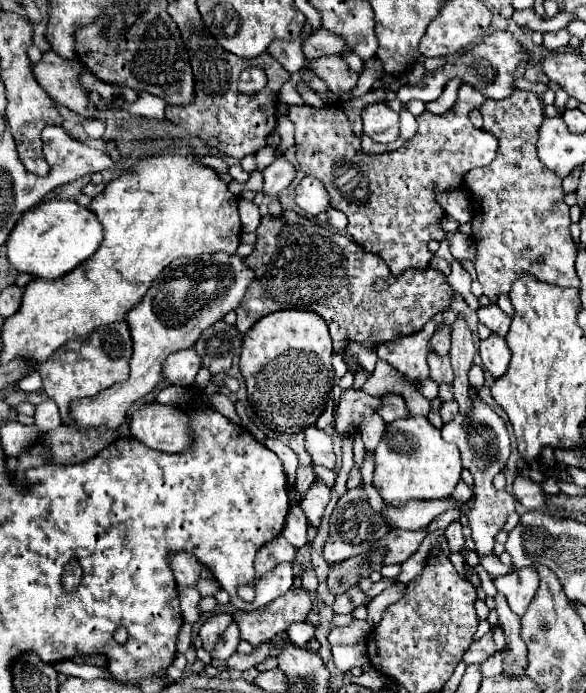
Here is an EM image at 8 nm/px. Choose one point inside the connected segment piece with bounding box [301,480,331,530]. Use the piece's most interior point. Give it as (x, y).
(314, 502)

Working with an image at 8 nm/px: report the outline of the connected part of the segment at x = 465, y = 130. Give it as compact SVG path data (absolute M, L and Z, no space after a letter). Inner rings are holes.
M463 84L459 88L455 106L447 114L437 116L423 112L417 118L417 134L409 140L409 144L401 146L395 152L377 156L367 156L361 152L361 140L351 132L351 124L339 106L327 106L323 110L311 106L291 106L289 120L295 124L295 148L301 170L320 180L331 196L331 206L341 210L349 218L347 232L351 234L351 238L367 252L379 254L393 274L401 274L407 268L425 268L433 258L427 248L429 240L443 240L447 236L447 232L441 228L445 210L437 204L437 194L459 188L463 174L473 168L487 166L495 158L497 138L493 134L487 134L485 130L477 130L469 120L469 112L479 108L483 102L485 96L481 92L477 92L469 84ZM334 168L341 170L343 176L334 176Z

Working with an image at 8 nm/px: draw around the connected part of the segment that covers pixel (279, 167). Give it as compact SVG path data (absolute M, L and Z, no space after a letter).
M283 156L277 158L271 166L267 166L263 170L263 176L265 176L263 192L267 196L277 196L281 190L285 190L293 182L295 174L297 174L297 170L287 158L283 158Z

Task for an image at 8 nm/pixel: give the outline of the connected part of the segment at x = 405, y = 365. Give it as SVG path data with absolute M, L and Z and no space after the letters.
M435 314L421 332L397 338L393 342L383 342L377 346L375 352L381 360L387 360L409 380L419 382L423 378L429 378L429 370L427 370L429 340L435 334L439 324L441 324L441 314Z

